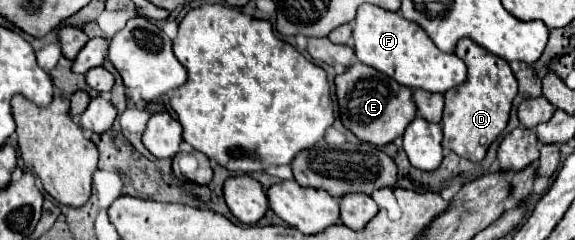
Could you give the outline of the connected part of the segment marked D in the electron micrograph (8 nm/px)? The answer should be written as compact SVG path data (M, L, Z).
M460 39L456 47L456 55L466 63L468 77L466 83L446 91L446 107L444 107L444 141L442 145L452 149L456 155L470 159L470 161L482 161L490 143L498 139L498 135L504 131L508 119L512 101L518 93L518 79L514 77L510 65L504 59L498 59L496 55L490 55L486 49L478 47L470 39Z

